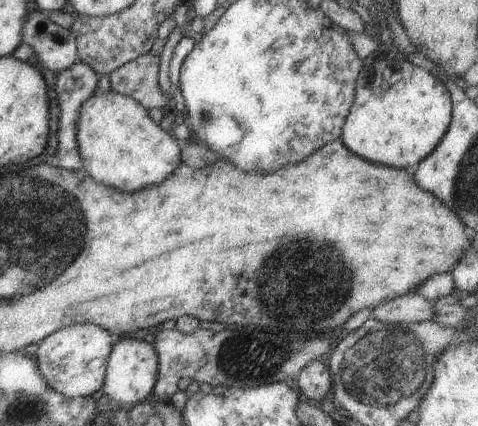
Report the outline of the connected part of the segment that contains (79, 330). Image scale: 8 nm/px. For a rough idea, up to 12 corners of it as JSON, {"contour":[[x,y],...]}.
{"contour":[[100,325],[45,336],[34,356],[70,398],[103,388],[114,343]]}

